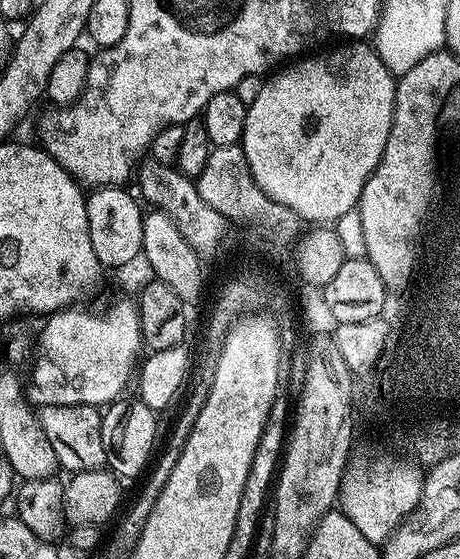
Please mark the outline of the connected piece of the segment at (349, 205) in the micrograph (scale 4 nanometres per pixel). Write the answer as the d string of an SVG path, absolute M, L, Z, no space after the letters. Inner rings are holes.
M342 43L339 45L342 46L339 49L332 50L331 53L322 53L319 57L306 55L301 59L295 60L293 63L287 64L285 67L279 68L275 72L279 73L271 81L267 80L263 84L256 103L252 103L247 108L246 122L244 123L244 131L242 132L240 142L247 157L250 174L254 177L255 184L271 200L298 213L298 216L308 223L337 223L340 215L348 215L348 211L356 208L358 200L362 198L364 183L368 183L372 171L376 171L376 167L384 155L385 147L392 131L392 123L394 122L394 100L398 91L395 74L391 73L390 68L380 59L377 49L371 47L369 44Z

